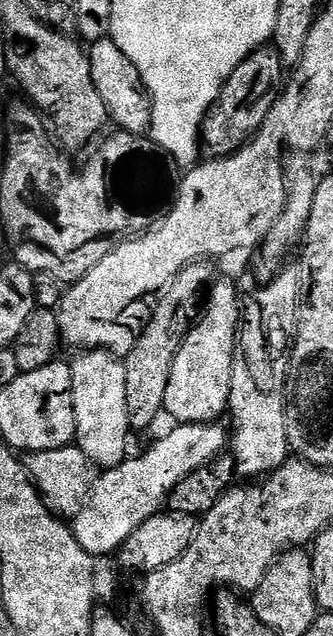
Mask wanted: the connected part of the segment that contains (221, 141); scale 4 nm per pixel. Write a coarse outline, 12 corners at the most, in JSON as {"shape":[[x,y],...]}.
{"shape":[[275,47],[231,73],[201,126],[209,159],[251,141],[284,86]]}

